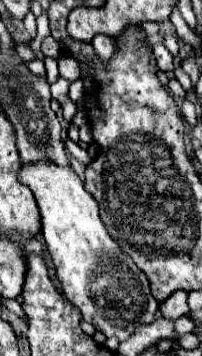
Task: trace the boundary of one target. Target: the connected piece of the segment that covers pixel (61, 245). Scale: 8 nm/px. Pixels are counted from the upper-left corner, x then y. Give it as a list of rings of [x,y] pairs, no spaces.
[[[49,160],[21,164],[19,182],[29,186],[41,210],[41,234],[57,270],[65,298],[79,308],[83,320],[89,320],[105,336],[127,340],[135,328],[153,322],[159,310],[151,296],[147,276],[109,236],[99,218],[95,198],[83,188],[81,178],[69,166],[57,166]]]

